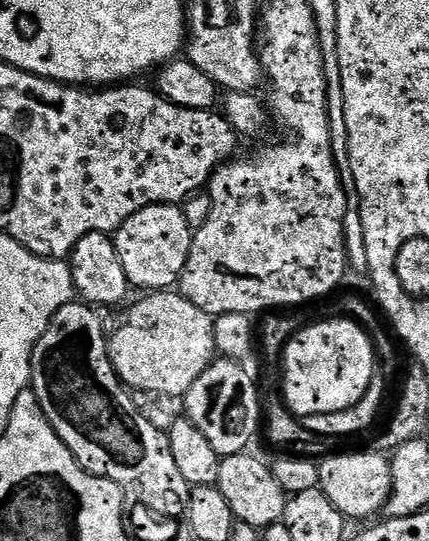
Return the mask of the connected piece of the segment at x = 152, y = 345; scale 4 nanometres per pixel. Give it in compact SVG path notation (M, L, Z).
M146 295L134 305L134 385L142 393L163 393L166 397L185 398L188 387L204 375L206 368L215 361L216 339L214 317L200 311L196 303L181 295Z

